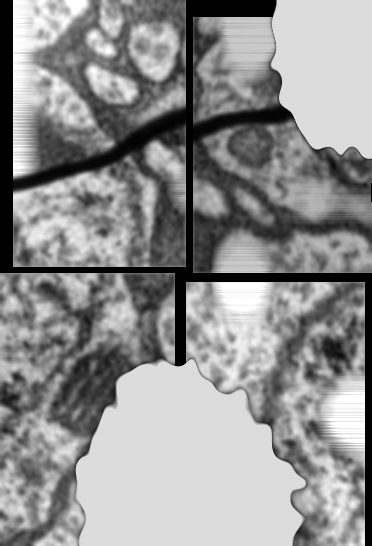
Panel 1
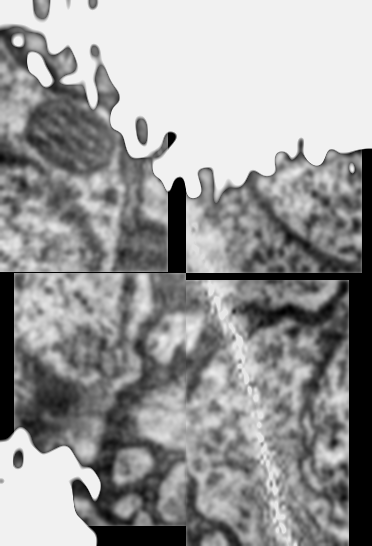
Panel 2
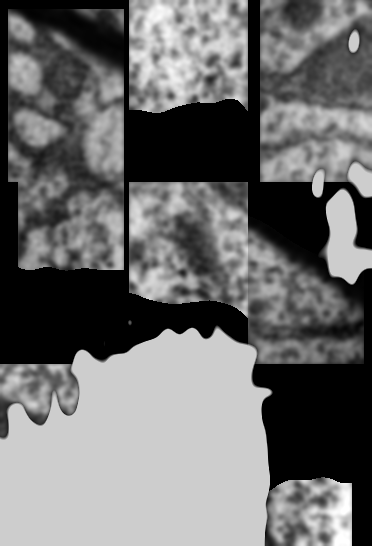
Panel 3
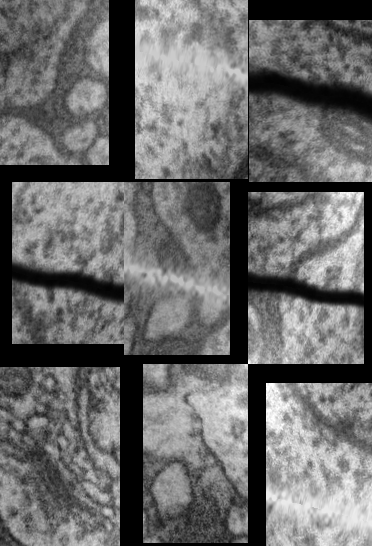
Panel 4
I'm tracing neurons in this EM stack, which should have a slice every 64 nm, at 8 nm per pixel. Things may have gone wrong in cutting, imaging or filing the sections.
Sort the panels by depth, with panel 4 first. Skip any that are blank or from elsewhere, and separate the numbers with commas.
4, 3, 2, 1

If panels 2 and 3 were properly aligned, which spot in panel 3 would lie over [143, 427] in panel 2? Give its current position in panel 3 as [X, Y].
[119, 159]

